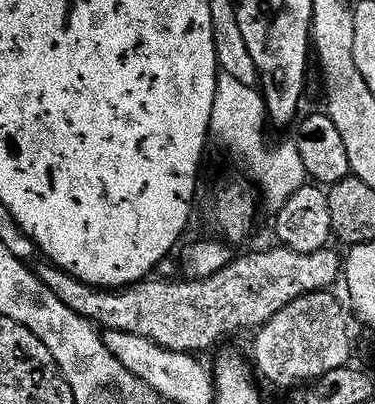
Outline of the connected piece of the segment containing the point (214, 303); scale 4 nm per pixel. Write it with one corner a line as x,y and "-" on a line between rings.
278,248
279,250
263,250
260,254
247,254
244,258
236,257
230,264
221,272
217,272
213,276
208,278
196,278
194,280
178,280
179,282
171,282
175,280
161,280
165,282
155,282
156,280
144,280
137,282
133,286
124,286
122,288
96,288
85,284
81,280
77,280
73,275
66,274
63,270
60,270
57,266
50,264
43,264
43,267
38,267
37,273
41,284
45,284
45,288
49,288
49,292
53,292
53,296
57,296
57,300
61,300
61,304
65,304
65,308
73,308
73,312
77,312
81,317
90,320
92,323
98,324
106,331
116,330
117,332
129,332
133,336
145,336
145,340
153,340
157,344
161,344
165,348
170,350
176,350
182,354
194,354
198,355
199,350
211,350
218,344
222,338
227,338
230,334
235,334
238,330
251,330
254,331
260,326
264,326
270,318
277,316
277,312
281,312
281,308
285,308
289,304
293,304
293,300
297,300
301,296
306,294
318,294
320,292
327,292
332,289
331,285
335,281
340,281
341,275
345,270
345,262
335,251
335,248
328,248
326,250
318,250
317,252
309,252
308,254
302,254
301,252
293,252
286,248

